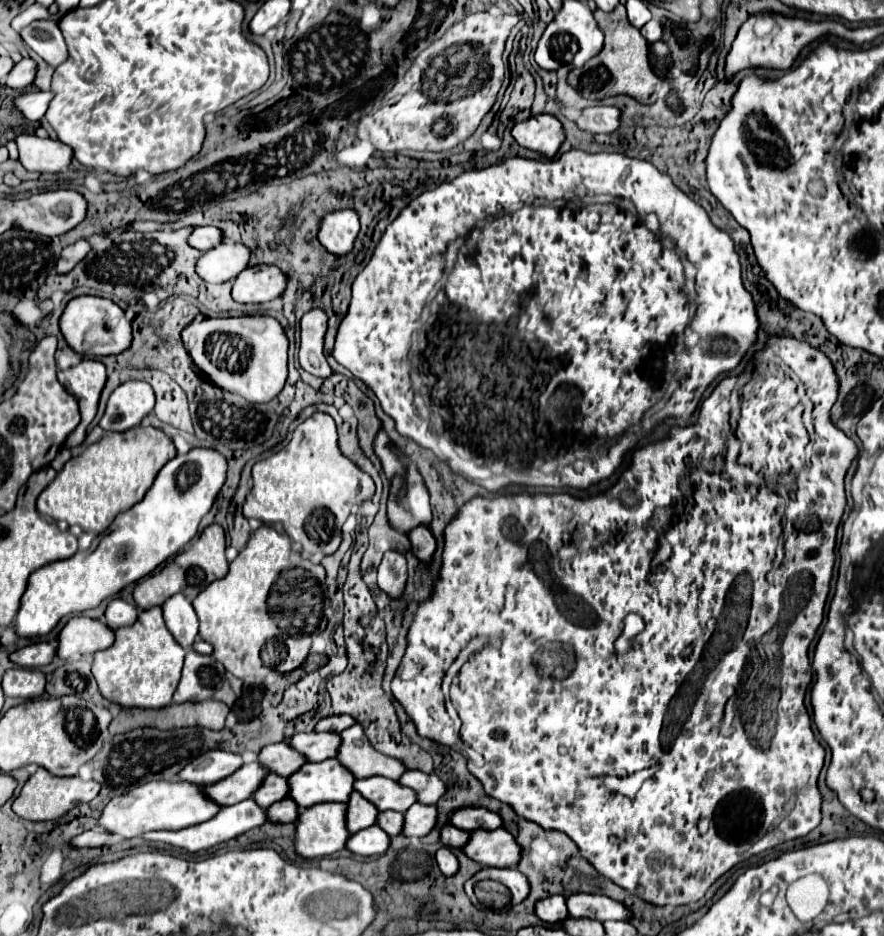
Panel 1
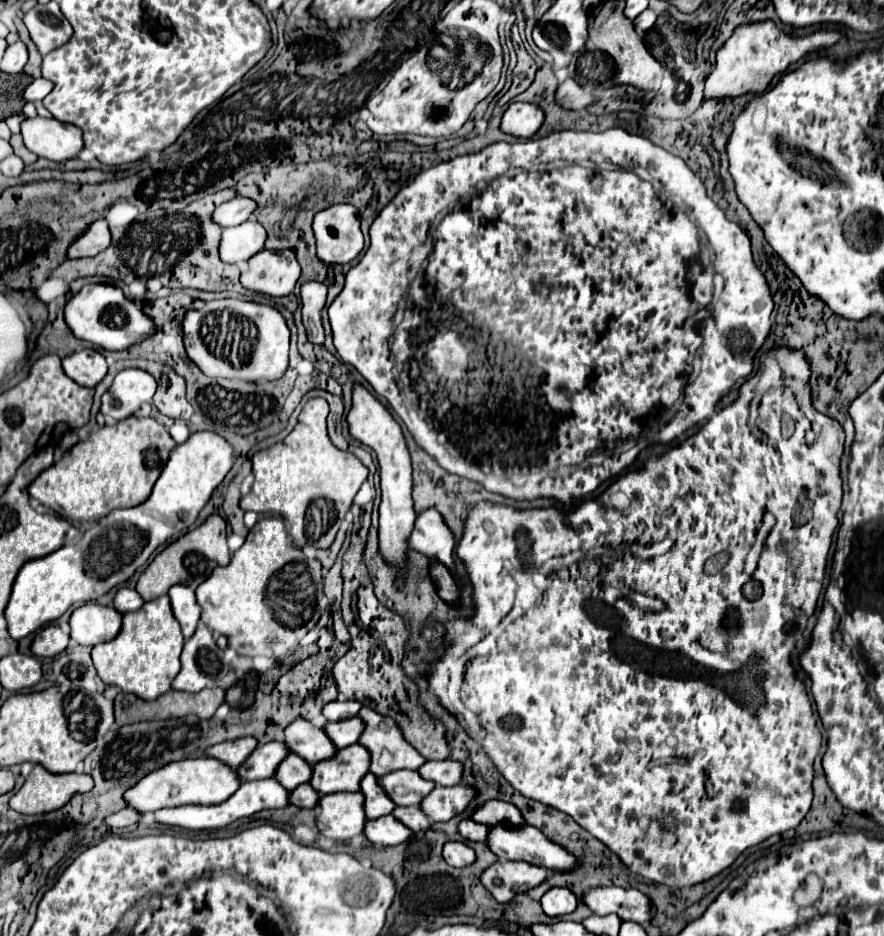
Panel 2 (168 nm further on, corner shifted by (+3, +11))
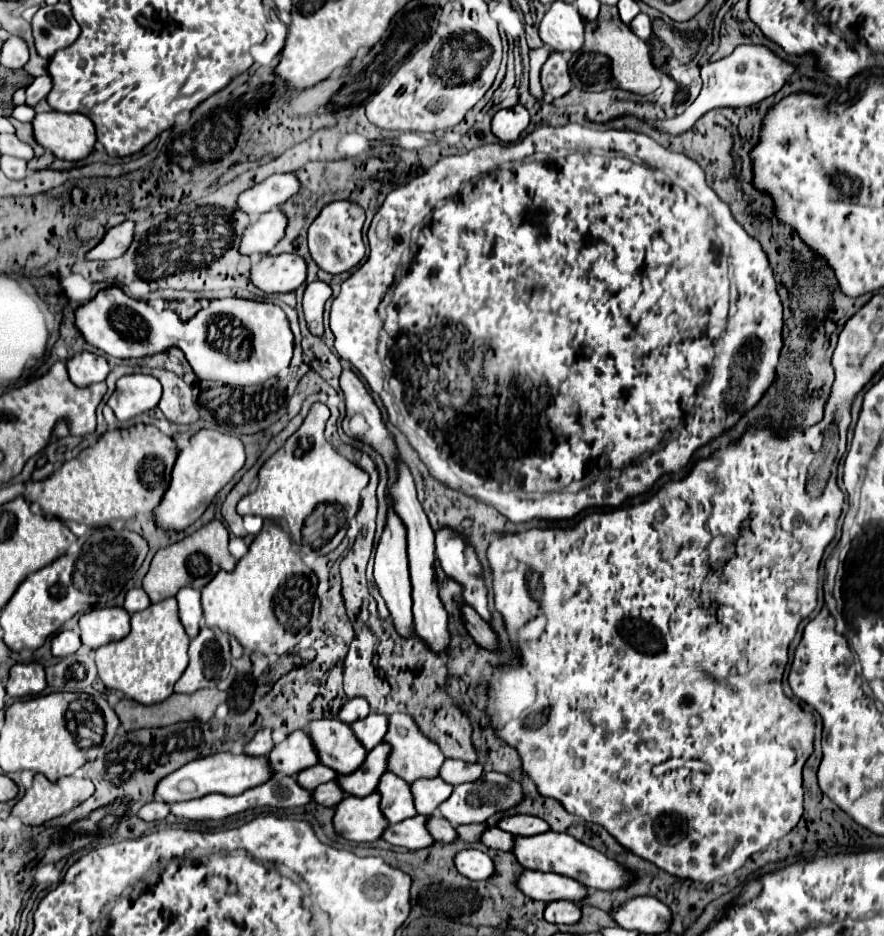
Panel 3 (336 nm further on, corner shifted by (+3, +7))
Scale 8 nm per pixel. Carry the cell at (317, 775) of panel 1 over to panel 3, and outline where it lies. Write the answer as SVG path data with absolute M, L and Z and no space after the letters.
M377 744L371 752L367 752L365 762L347 776L337 776L337 784L345 794L351 796L369 796L375 792L375 784L379 782L379 776L385 772L387 762L387 744Z

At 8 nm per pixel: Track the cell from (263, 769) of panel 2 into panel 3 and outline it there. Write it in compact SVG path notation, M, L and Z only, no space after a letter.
M295 730L281 744L277 744L271 754L267 754L267 760L273 774L285 776L293 776L319 762L319 758L315 758L315 748L311 748L311 740L303 730Z

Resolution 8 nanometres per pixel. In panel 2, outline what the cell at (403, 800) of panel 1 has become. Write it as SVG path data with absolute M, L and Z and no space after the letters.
M399 770L379 778L385 792L397 806L419 806L421 800L435 788L435 782L423 780L419 772Z

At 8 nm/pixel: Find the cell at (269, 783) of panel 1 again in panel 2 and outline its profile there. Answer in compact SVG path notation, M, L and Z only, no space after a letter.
M289 754L275 774L275 778L289 790L295 790L299 784L311 780L311 764L307 764L301 756Z

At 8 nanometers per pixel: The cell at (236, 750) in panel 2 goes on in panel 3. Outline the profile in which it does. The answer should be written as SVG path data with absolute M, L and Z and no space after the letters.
M265 728L265 730L259 730L251 742L245 744L243 748L243 754L247 756L267 756L273 748L273 742L271 742L271 730Z

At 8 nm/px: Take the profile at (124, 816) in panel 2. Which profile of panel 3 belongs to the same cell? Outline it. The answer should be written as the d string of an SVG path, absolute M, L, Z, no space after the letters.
M149 802L139 810L139 818L145 822L155 822L155 820L163 820L169 812L167 812L169 804L159 804L159 802Z

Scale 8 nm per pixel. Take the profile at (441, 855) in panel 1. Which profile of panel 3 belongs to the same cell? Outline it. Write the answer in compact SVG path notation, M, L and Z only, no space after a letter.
M465 848L455 854L455 868L469 880L487 880L493 874L493 860L481 850Z

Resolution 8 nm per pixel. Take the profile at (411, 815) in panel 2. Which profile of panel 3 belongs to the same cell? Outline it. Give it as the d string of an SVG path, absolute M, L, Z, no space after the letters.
M429 816L425 826L427 826L429 834L433 836L433 840L437 840L437 842L441 842L441 840L443 842L453 842L457 838L455 828L447 820L443 820L441 816Z

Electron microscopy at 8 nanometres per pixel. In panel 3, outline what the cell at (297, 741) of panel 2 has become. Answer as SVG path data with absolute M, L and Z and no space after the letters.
M337 718L311 720L305 732L315 746L319 762L333 768L337 774L353 772L367 754L367 750L353 736L351 726Z

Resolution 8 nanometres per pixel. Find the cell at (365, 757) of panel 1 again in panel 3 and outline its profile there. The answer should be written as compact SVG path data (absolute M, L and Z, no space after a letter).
M407 714L389 716L389 730L387 730L383 742L387 742L391 746L391 752L387 758L387 772L403 778L405 782L411 782L417 778L435 778L445 760L439 746L431 740L425 740L425 736L419 732L415 720L411 720L411 716L407 716Z

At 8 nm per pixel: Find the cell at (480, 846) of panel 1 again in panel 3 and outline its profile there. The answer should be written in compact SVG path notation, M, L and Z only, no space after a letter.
M543 832L537 836L513 836L513 856L517 862L527 870L541 870L541 872L557 872L563 876L569 876L577 880L579 884L585 884L587 888L597 890L615 890L633 880L631 874L623 870L623 866L615 864L615 860L607 858L605 854L577 842L569 834L559 832Z

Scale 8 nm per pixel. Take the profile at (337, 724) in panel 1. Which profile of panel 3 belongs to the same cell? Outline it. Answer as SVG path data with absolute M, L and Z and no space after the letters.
M353 698L353 700L347 700L347 702L341 706L337 718L343 720L345 724L351 724L351 722L355 722L355 720L365 718L367 714L369 714L369 704L367 704L367 700L363 700L363 698Z

